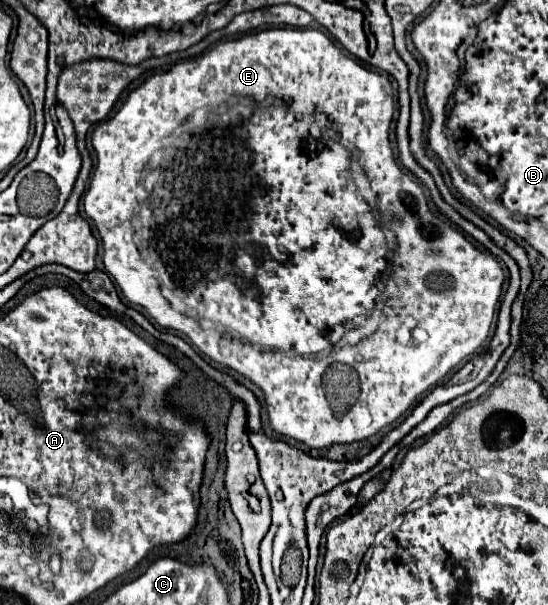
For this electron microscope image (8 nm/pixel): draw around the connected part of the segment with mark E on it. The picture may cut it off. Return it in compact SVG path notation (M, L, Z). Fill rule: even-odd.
M272 28L267 29L267 31L259 31L252 33L245 33L243 36L239 37L239 39L233 39L233 41L227 41L227 43L221 43L221 45L217 45L217 47L213 47L213 49L204 52L203 54L196 56L194 58L181 60L181 63L177 63L177 65L173 65L169 71L163 71L163 73L157 73L157 75L153 75L153 77L149 77L149 79L145 79L137 89L133 89L131 93L129 93L129 97L127 97L127 101L125 101L125 105L111 117L111 119L107 119L105 123L101 123L101 125L97 125L95 127L95 131L91 133L91 143L93 143L93 149L95 149L95 153L97 153L97 163L95 163L95 169L93 169L93 177L89 179L89 189L87 189L87 193L85 193L85 197L83 197L83 207L85 207L85 213L87 213L87 217L95 223L95 227L97 227L97 231L99 231L99 237L101 237L101 241L103 241L103 265L105 265L105 269L109 271L109 275L115 279L115 283L121 287L121 291L123 291L123 295L125 295L125 299L129 301L129 303L135 303L135 305L139 305L139 307L143 307L153 319L155 319L155 323L159 325L159 327L163 327L163 329L171 329L171 331L179 331L179 333L185 333L191 341L193 341L193 345L195 347L199 347L199 351L203 351L209 359L213 359L213 361L217 361L219 365L225 365L225 367L229 367L229 369L233 369L233 371L237 371L237 373L241 373L243 377L247 377L251 383L255 383L261 391L263 391L263 395L265 395L265 405L267 405L267 417L269 417L269 425L271 425L271 429L275 431L275 433L279 433L279 435L285 435L285 437L291 437L291 439L295 439L295 441L299 441L299 443L305 443L307 447L311 447L311 449L323 449L323 447L329 447L329 445L333 445L333 443L355 443L355 441L363 441L363 439L369 439L371 435L375 435L377 431L381 431L383 427L387 427L387 425L391 425L393 421L397 421L411 405L413 405L413 401L421 395L421 393L425 393L425 391L429 391L431 387L435 387L435 385L439 385L463 359L467 359L469 355L473 355L483 343L485 343L485 339L487 339L487 335L489 335L489 329L491 329L491 323L493 323L493 315L495 315L495 307L497 307L497 301L499 301L499 297L501 297L501 289L503 289L503 281L505 281L505 273L503 273L503 269L501 269L501 265L499 265L499 261L491 255L491 253L487 253L487 251L481 251L479 247L475 247L447 217L443 217L441 213L435 213L435 211L431 211L431 207L429 207L429 203L427 203L427 197L425 197L425 193L423 193L423 189L421 189L421 185L417 185L411 177L409 177L409 173L395 161L395 157L393 157L393 149L391 149L391 139L389 139L389 129L391 129L391 121L393 121L393 87L391 87L391 81L389 81L389 77L387 75L383 75L383 73L377 73L377 71L369 71L369 69L365 69L365 67L361 67L361 63L359 63L359 71L357 71L357 63L359 61L355 61L353 57L349 57L343 49L339 49L323 31L317 31L317 29L297 29L297 28ZM233 97L249 97L249 99L253 99L255 103L259 103L259 105L235 105L233 109L235 109L235 115L237 115L237 123L235 123L235 127L233 129L229 129L227 125L215 125L214 113L211 111L204 112L204 108L212 107L215 108L225 106L226 109L230 108L229 101L233 99ZM265 97L281 97L283 101L287 101L287 103L293 103L293 109L289 107L289 105L285 105L285 103L279 103L279 101L273 101L273 103L269 103L269 101L263 101L261 103L261 99L265 99ZM297 111L305 111L305 113L315 113L315 115L325 115L329 121L331 121L331 129L335 129L337 133L339 133L339 137L341 137L341 143L353 143L355 145L355 151L357 153L353 153L353 161L357 161L363 169L365 169L365 173L369 175L369 183L371 183L371 189L373 191L377 191L377 195L379 195L379 201L377 201L377 207L379 207L379 215L381 215L381 219L387 219L387 229L391 229L393 233L395 233L395 243L397 243L397 255L395 255L395 261L391 263L391 277L395 277L397 279L397 283L399 283L399 291L401 291L401 295L397 298L388 298L384 303L384 313L386 314L386 320L389 319L387 317L387 303L405 303L405 313L409 313L409 317L407 317L404 323L401 323L399 327L397 327L397 331L395 331L395 341L371 341L371 337L369 339L365 339L365 341L361 341L359 345L355 345L355 347L345 347L347 346L347 331L349 329L357 329L357 327L361 327L363 323L365 323L365 319L373 313L373 309L375 309L375 303L377 301L383 301L383 291L385 291L385 285L387 285L387 281L389 281L389 273L385 271L387 269L387 265L389 265L389 259L387 259L387 255L389 255L389 243L387 243L387 237L385 237L385 231L383 231L383 227L379 225L379 221L375 219L375 207L373 205L369 205L365 199L363 199L363 195L359 193L359 189L357 189L357 185L355 185L355 179L353 179L353 167L351 167L351 151L347 149L347 147L343 147L343 145L339 145L339 141L333 141L331 137L327 137L325 135L325 131L329 129L327 125L317 125L315 121L317 121L317 117L315 115L303 115L303 113L297 113ZM359 151L369 151L369 161L367 159L363 159L361 155L359 155ZM413 317L417 319L417 327L423 327L423 329L409 329L409 324L413 323ZM317 361L321 361L321 365L329 365L329 367L305 367L305 363L317 363Z

